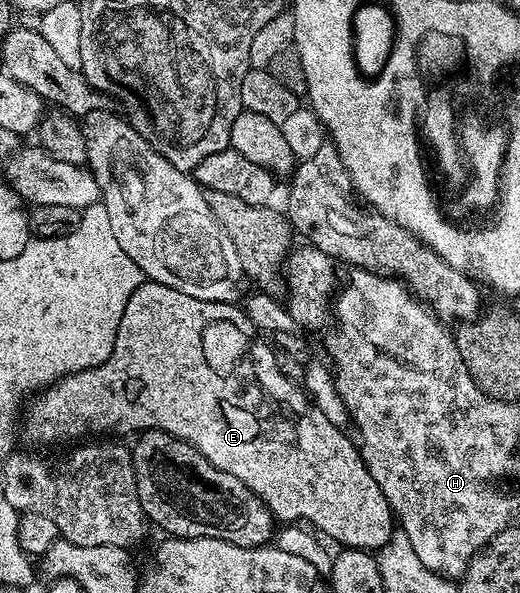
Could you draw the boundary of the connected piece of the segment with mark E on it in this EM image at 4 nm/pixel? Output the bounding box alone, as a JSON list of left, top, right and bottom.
[24,281,396,552]

